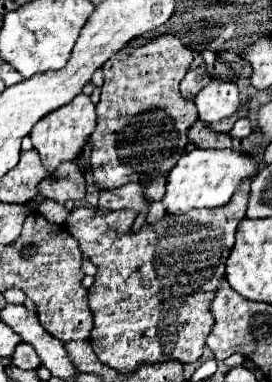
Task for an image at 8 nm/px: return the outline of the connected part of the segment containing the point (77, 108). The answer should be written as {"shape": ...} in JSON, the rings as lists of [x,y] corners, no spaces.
{"shape":[[[79,93],[77,99],[73,99],[71,103],[55,109],[49,115],[45,115],[33,127],[31,141],[33,141],[33,147],[39,151],[41,161],[45,163],[47,171],[53,175],[61,161],[73,161],[81,153],[81,149],[87,143],[87,137],[91,135],[93,129],[95,129],[95,105],[91,103],[89,95]]]}

